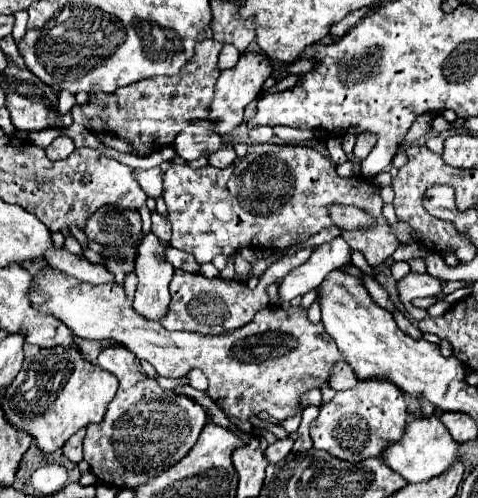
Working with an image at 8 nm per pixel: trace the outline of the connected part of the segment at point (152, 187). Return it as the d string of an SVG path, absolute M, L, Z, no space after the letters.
M151 168L151 170L133 170L139 186L143 186L143 192L147 196L161 196L163 194L163 186L161 186L161 178L163 178L163 172L161 168Z

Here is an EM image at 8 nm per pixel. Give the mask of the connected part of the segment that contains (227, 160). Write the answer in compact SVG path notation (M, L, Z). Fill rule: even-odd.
M223 146L223 148L219 148L217 152L213 152L211 156L209 156L209 164L211 166L215 166L215 168L225 168L225 166L229 166L231 162L235 162L235 150L231 148L231 146Z

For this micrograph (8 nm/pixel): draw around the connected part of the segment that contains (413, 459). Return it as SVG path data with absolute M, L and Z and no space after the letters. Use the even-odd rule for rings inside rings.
M431 416L431 418L411 420L405 428L403 438L393 446L387 446L381 458L391 470L401 474L407 482L425 482L443 474L455 460L459 460L457 450L459 450L459 444L451 438L447 430L443 430L441 420L437 416Z

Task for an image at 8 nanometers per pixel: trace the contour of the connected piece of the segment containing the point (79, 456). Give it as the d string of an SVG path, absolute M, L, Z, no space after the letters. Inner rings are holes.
M81 428L77 434L73 434L71 440L61 448L63 454L71 462L81 462L83 460L83 438L85 438L85 428Z

